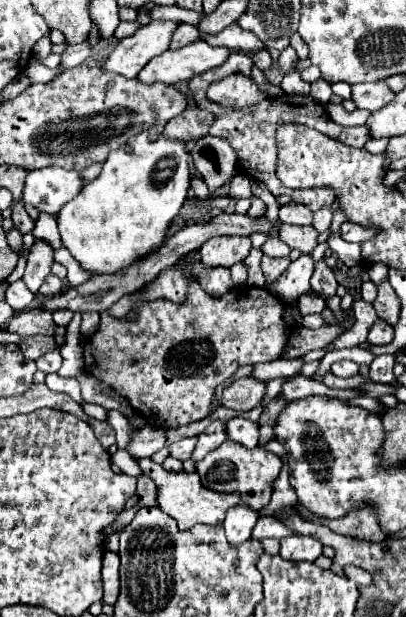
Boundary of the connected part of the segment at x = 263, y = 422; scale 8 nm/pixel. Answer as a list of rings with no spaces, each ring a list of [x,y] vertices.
[[[272,399],[272,401],[266,405],[266,409],[262,411],[262,415],[260,415],[260,419],[258,419],[260,435],[262,435],[262,437],[260,437],[260,445],[264,445],[266,441],[274,439],[272,425],[274,425],[278,413],[282,411],[282,407],[286,407],[286,401],[282,401],[282,399]]]

